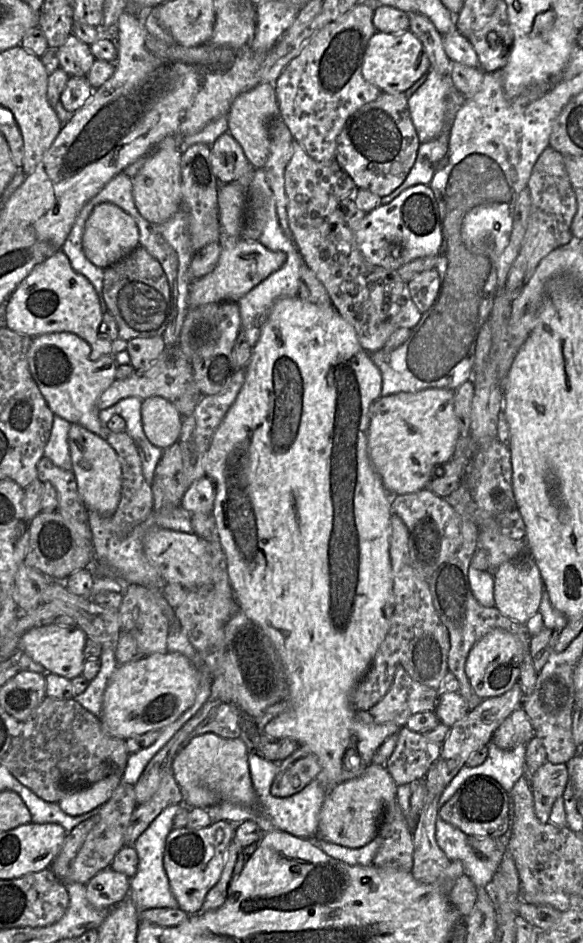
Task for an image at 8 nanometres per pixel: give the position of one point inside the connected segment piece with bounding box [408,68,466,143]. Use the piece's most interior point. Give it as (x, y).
(429, 106)

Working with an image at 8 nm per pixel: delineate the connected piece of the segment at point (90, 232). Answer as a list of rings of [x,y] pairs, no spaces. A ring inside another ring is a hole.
[[[109,202],[94,207],[85,223],[82,236],[84,254],[94,265],[105,269],[130,254],[139,245],[138,226],[128,213]]]

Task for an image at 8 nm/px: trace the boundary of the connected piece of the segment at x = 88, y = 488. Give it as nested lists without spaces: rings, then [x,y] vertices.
[[[71,424],[68,442],[78,493],[86,509],[103,517],[112,517],[122,491],[122,470],[117,453],[106,437],[101,437],[80,424]]]

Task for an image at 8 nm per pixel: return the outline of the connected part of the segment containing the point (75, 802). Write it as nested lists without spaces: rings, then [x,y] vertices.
[[[109,776],[67,793],[58,804],[70,816],[82,815],[103,805],[121,782],[122,778]]]

